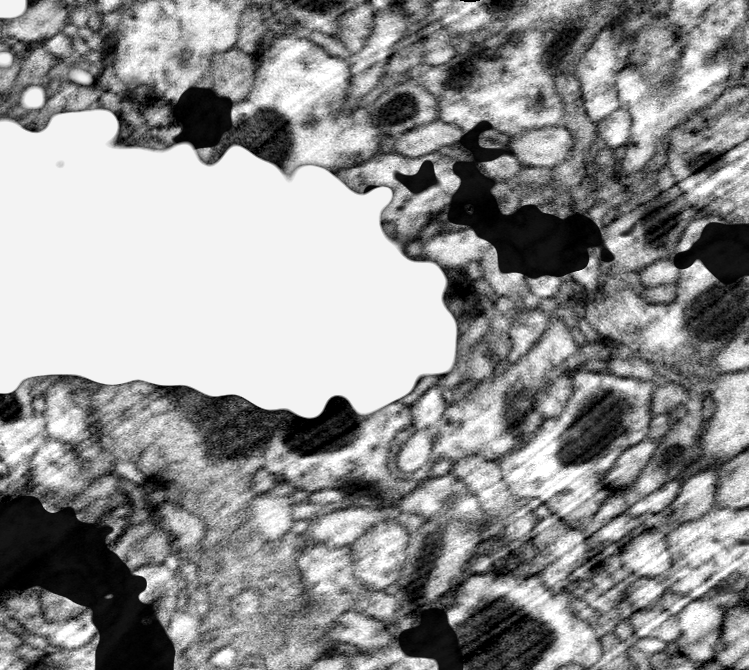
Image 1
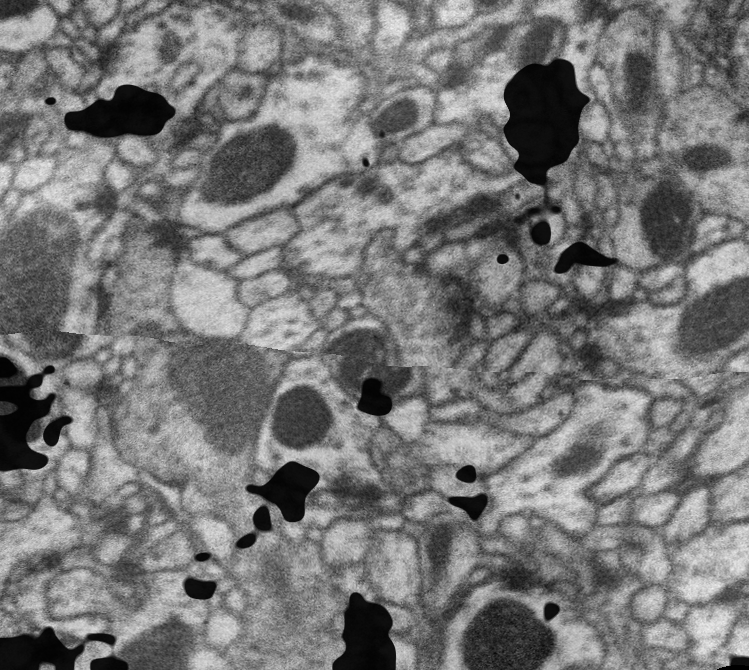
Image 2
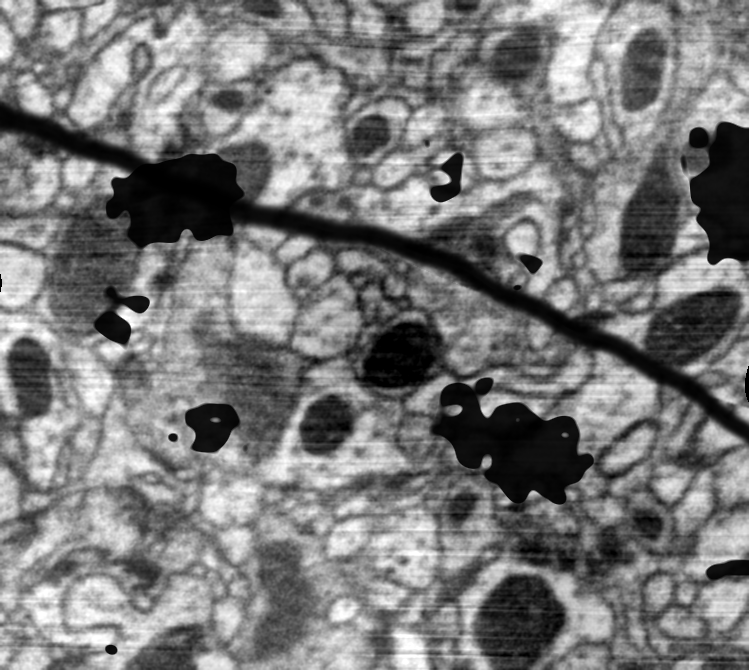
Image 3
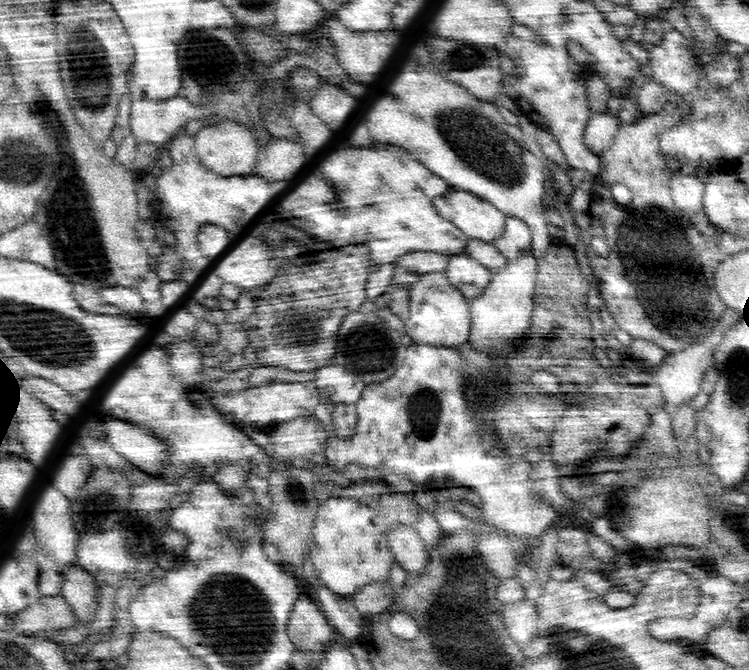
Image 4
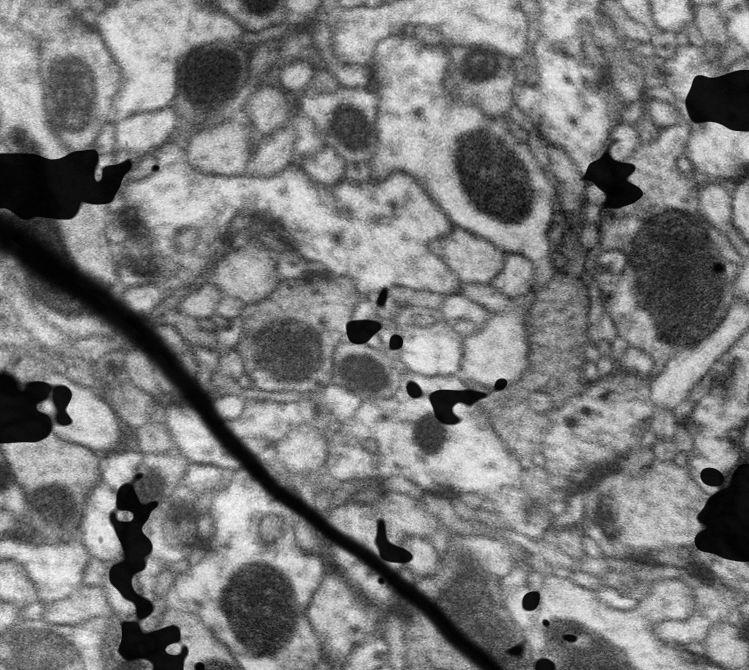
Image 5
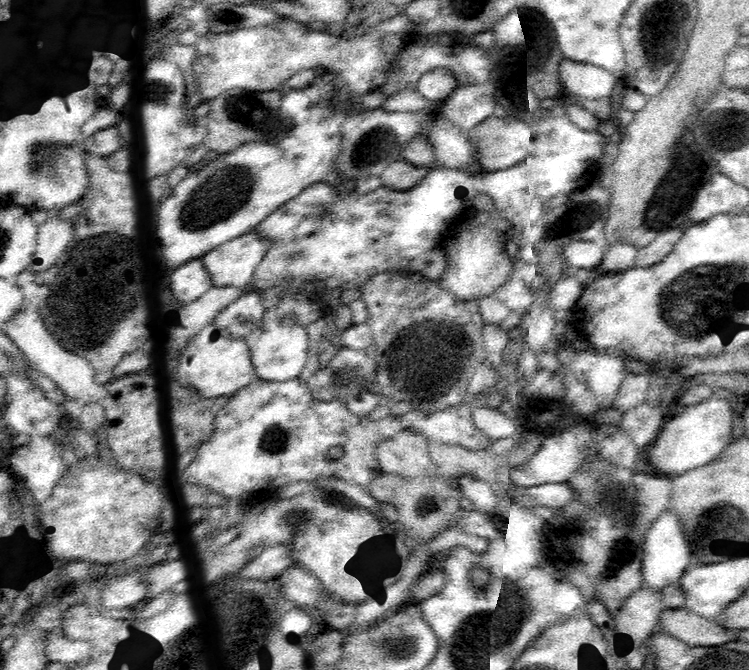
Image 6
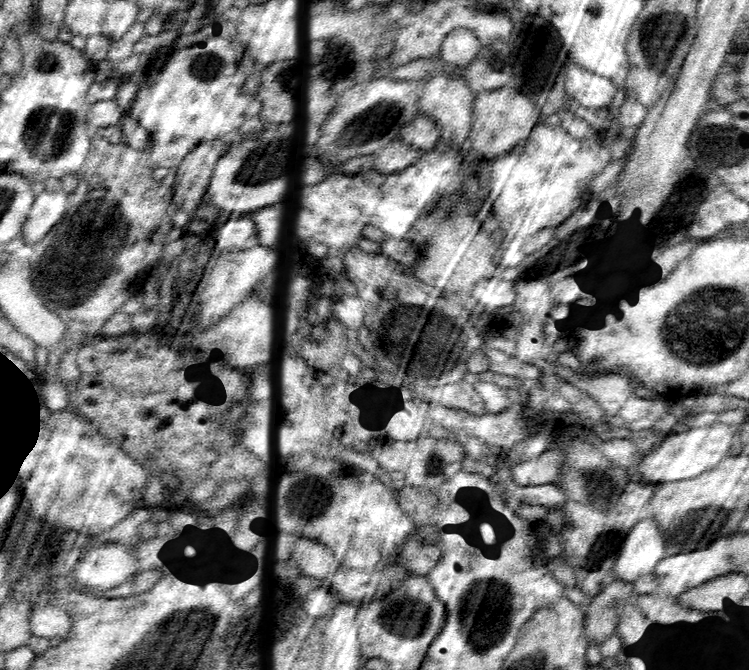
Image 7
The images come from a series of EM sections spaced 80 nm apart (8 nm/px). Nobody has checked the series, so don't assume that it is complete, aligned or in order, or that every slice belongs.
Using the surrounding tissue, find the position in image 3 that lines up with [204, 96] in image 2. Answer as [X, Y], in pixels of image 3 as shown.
[182, 110]

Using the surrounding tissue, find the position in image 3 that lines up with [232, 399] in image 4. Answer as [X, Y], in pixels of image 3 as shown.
[537, 402]

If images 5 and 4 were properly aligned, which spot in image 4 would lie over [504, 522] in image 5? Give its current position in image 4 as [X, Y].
[499, 517]

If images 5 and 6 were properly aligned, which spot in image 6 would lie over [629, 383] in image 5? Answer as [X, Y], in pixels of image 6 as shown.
[129, 389]

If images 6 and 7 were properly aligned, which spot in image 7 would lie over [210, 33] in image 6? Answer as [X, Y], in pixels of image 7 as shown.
[256, 8]

